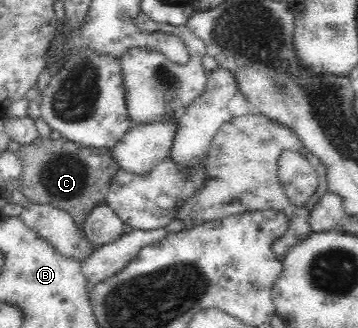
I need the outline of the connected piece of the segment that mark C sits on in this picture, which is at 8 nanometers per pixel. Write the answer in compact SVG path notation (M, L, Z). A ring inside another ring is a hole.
M39 134L26 146L16 152L21 162L21 173L17 178L20 192L30 202L39 205L50 203L58 209L66 210L82 226L88 214L99 201L107 196L107 184L112 175L120 169L111 148L92 148L74 140L60 138L52 141Z

